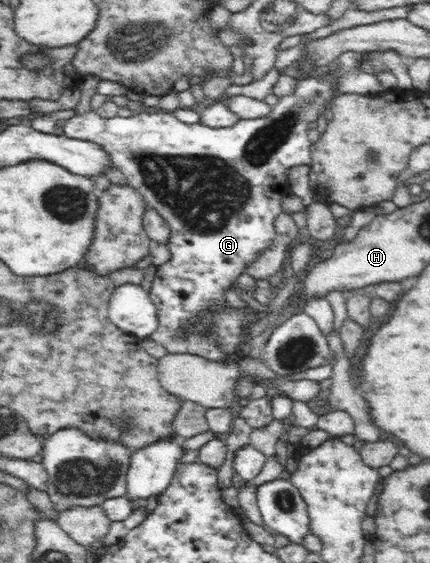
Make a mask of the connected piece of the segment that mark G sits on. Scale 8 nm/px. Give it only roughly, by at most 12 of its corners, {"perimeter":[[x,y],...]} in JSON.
{"perimeter":[[296,79],[214,129],[152,111],[68,119],[170,227],[151,340],[222,362],[194,319],[276,237],[288,170],[339,96]]}

